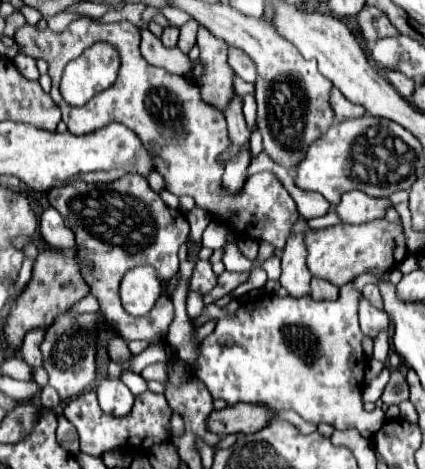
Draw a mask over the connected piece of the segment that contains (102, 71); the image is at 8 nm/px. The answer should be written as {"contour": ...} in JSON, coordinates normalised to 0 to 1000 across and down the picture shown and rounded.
{"contour":[[[219,94],[181,128],[162,132],[144,171],[144,205],[176,226],[195,226],[214,205],[252,192],[280,149],[280,115],[256,94]]]}

